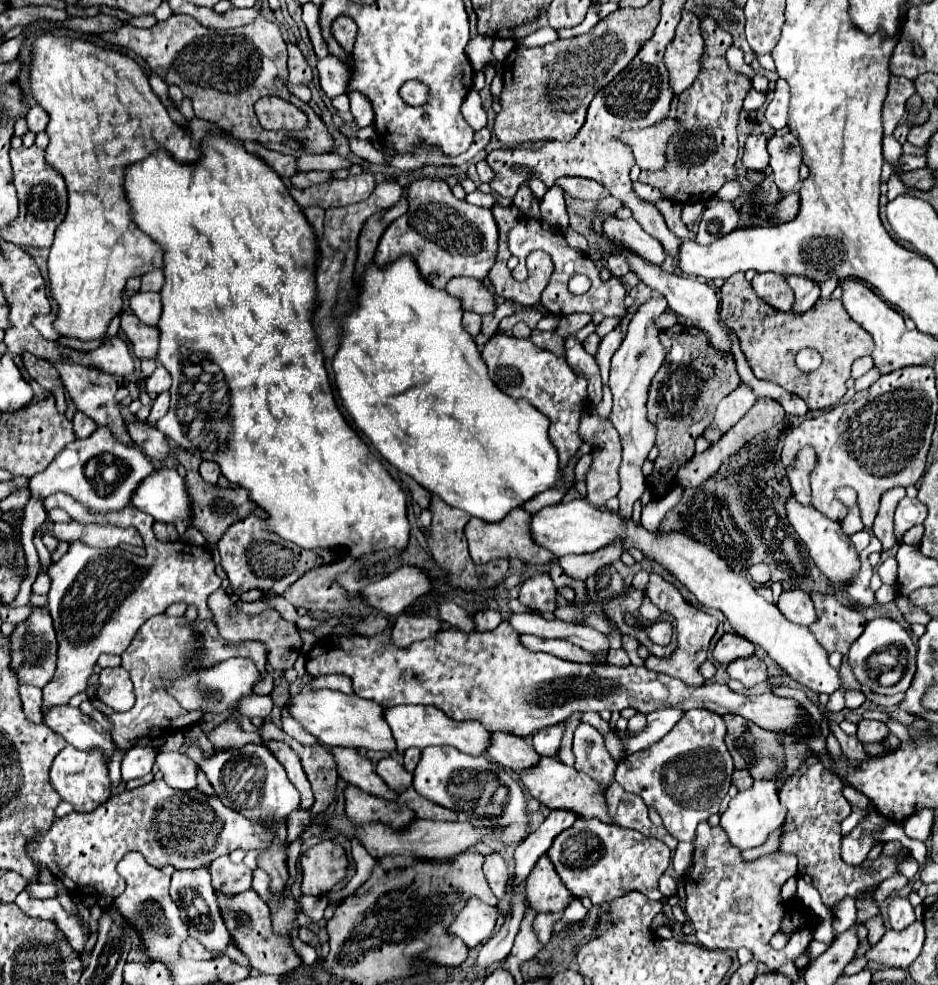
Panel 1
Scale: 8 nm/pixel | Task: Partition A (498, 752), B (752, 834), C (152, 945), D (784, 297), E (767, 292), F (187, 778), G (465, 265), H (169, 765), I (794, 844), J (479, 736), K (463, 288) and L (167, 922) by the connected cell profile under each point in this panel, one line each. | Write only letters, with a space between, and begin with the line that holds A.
A
B
C L
D E
F H
G
I
J
K

